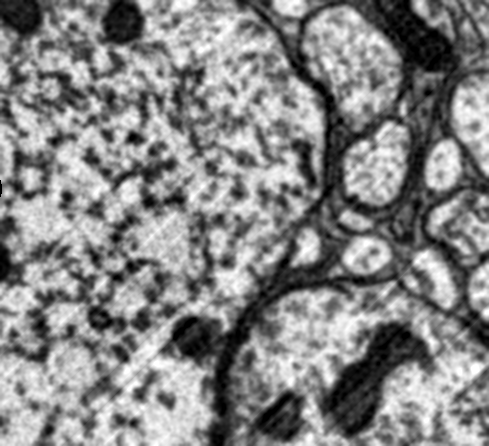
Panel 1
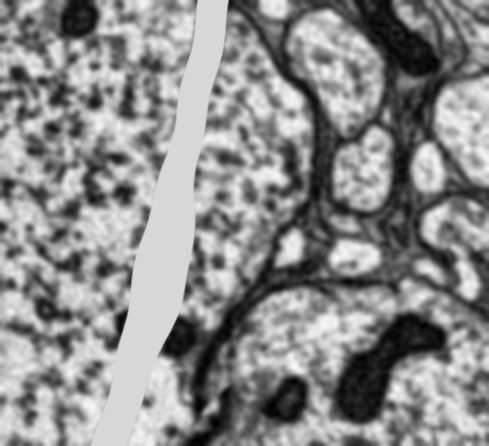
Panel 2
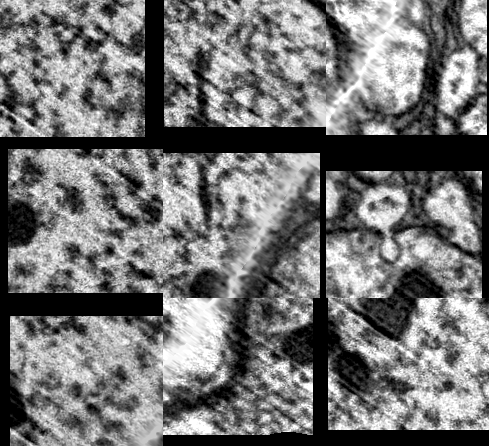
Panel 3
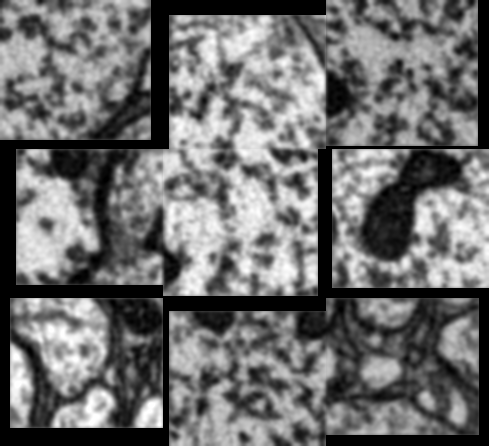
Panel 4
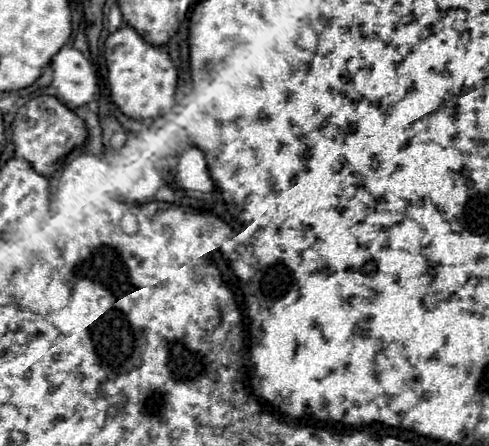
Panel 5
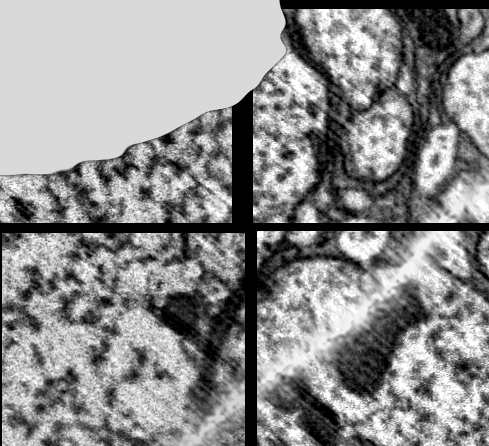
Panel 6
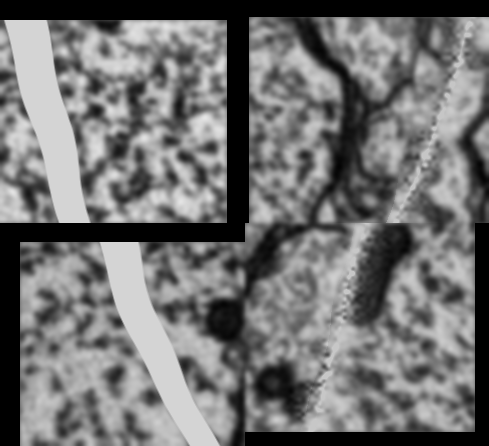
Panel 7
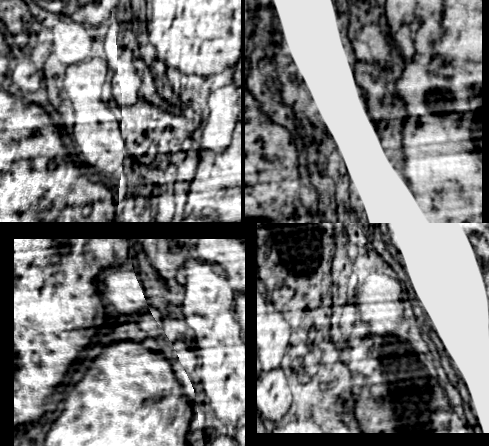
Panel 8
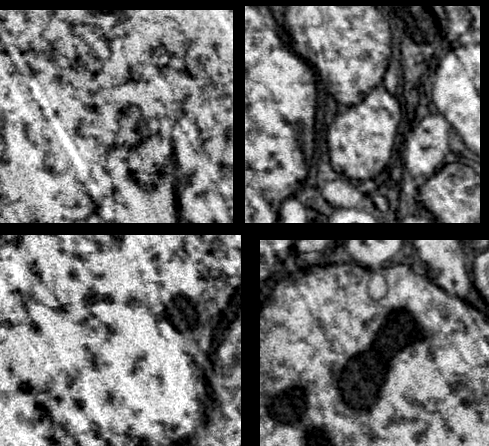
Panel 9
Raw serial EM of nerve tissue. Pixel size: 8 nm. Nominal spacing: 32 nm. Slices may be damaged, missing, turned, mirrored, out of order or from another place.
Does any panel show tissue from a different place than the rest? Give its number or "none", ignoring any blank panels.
8

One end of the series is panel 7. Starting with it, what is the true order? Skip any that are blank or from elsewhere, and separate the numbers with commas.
7, 6, 3, 9, 5, 1, 2, 4

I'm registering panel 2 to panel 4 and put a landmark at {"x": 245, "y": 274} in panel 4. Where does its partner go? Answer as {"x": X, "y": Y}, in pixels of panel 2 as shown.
{"x": 5, "y": 433}

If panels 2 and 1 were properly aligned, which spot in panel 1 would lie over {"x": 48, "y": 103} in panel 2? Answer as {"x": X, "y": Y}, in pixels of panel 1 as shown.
{"x": 99, "y": 113}

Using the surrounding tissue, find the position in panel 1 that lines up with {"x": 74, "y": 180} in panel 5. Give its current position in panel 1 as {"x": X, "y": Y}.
{"x": 441, "y": 268}

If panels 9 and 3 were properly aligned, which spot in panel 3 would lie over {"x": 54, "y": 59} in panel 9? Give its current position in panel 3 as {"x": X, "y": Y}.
{"x": 57, "y": 34}

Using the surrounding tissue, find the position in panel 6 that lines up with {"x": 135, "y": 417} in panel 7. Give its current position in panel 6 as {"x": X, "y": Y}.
{"x": 117, "y": 396}

